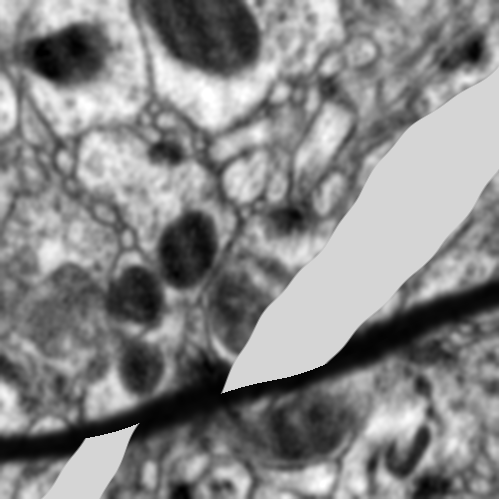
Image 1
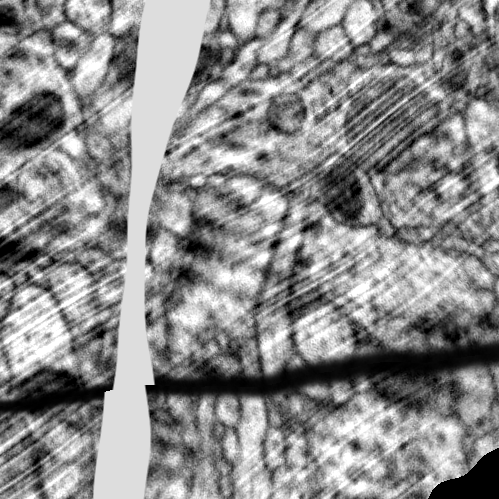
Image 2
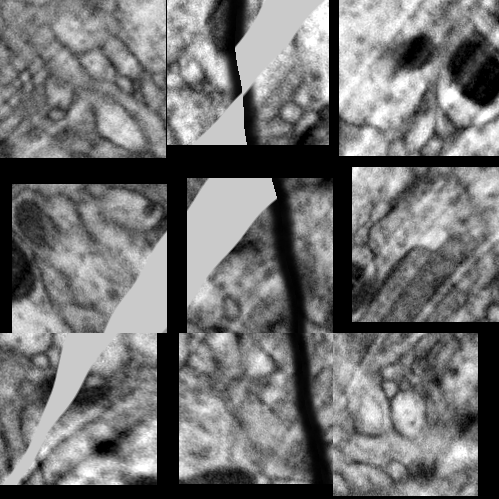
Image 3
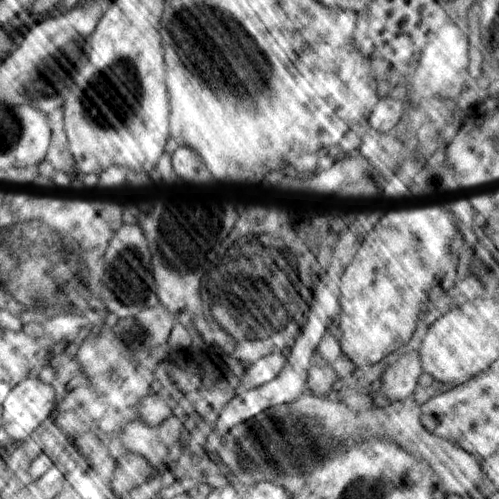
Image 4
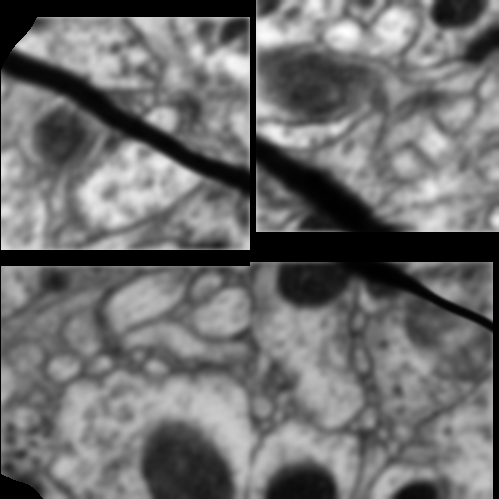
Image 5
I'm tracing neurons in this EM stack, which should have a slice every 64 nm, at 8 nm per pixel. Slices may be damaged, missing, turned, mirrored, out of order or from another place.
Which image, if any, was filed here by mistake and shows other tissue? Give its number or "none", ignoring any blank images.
none

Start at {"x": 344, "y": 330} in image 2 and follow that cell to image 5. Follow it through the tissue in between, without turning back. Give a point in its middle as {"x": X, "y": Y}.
{"x": 231, "y": 311}

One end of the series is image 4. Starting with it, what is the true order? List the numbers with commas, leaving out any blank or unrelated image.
4, 5, 1, 3, 2

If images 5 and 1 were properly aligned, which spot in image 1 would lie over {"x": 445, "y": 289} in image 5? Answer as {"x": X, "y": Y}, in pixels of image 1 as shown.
{"x": 71, "y": 355}

